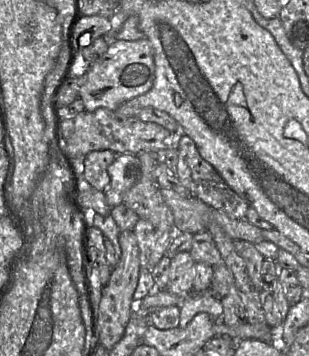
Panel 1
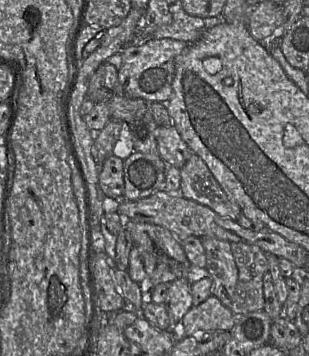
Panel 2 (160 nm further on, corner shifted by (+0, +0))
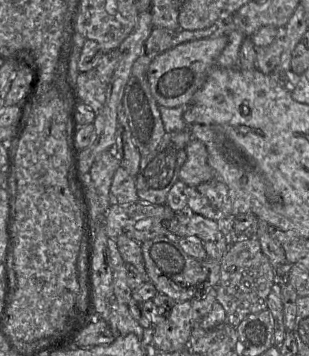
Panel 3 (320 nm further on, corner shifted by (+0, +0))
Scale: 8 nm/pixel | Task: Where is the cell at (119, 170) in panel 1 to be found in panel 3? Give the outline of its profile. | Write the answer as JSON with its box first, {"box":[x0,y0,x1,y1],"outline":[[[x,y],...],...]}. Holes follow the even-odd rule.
{"box":[135,128,192,205],"outline":[[[187,128],[166,132],[159,146],[147,156],[142,156],[135,176],[140,201],[154,205],[166,203],[168,192],[179,180],[180,169],[187,158],[186,147],[192,138]]]}

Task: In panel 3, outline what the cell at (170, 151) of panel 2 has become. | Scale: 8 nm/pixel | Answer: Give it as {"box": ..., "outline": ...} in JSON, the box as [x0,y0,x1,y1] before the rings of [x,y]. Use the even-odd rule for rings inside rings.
{"box":[179,138,215,186],"outline":[[[192,138],[186,147],[187,158],[180,169],[179,179],[187,186],[197,186],[215,177],[214,170],[208,164],[205,144]]]}

